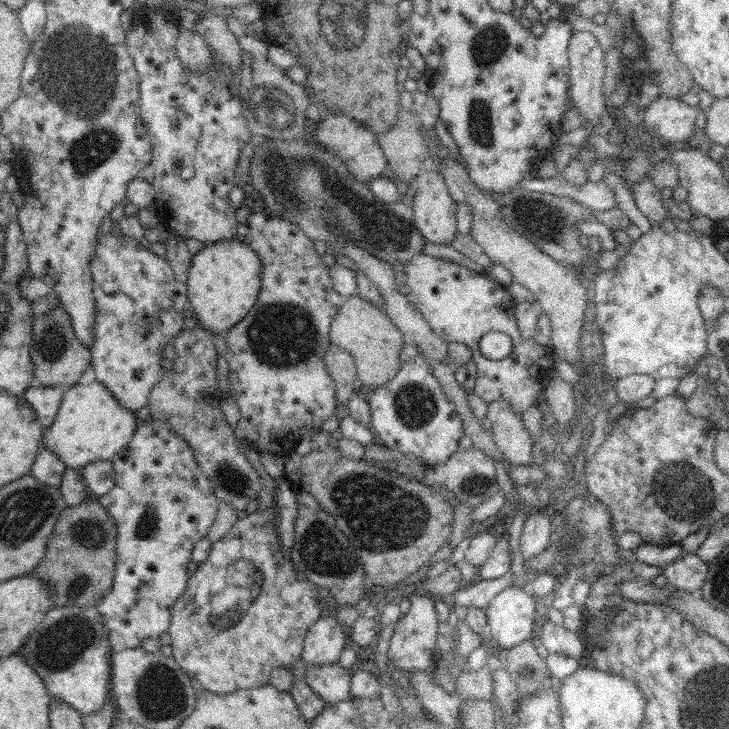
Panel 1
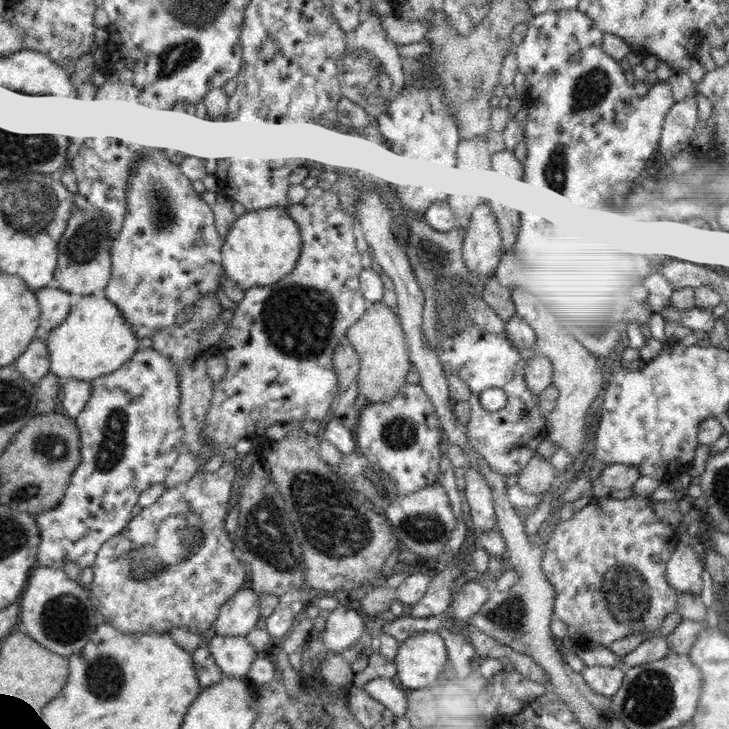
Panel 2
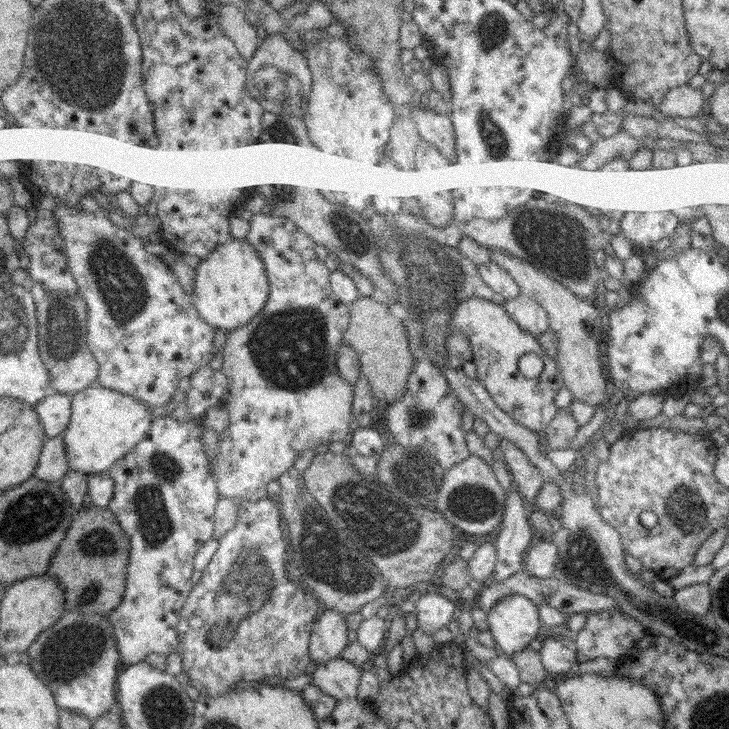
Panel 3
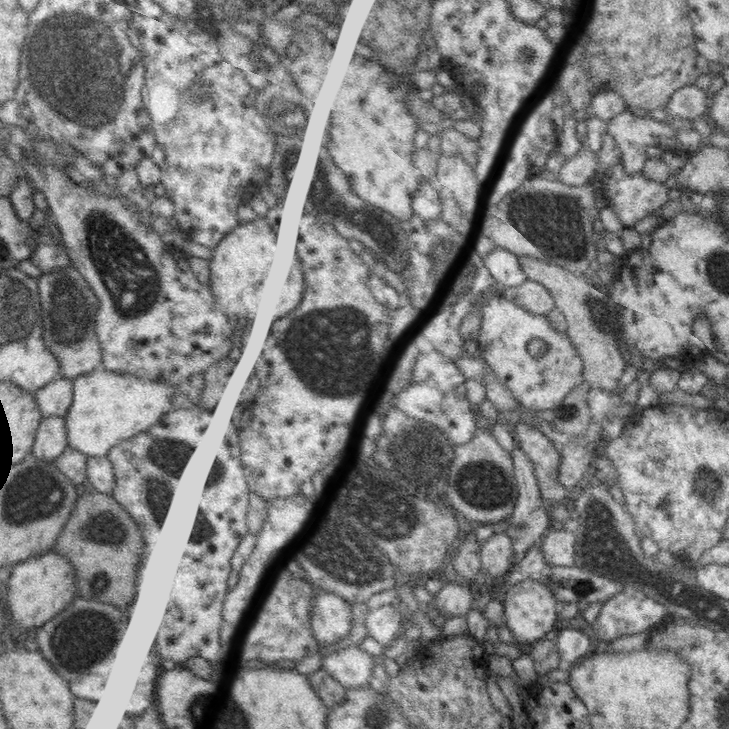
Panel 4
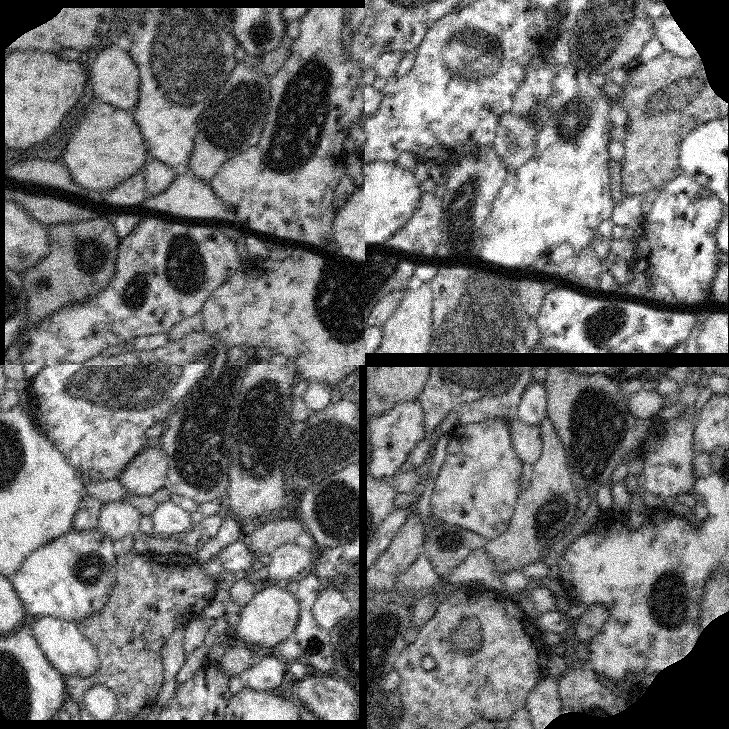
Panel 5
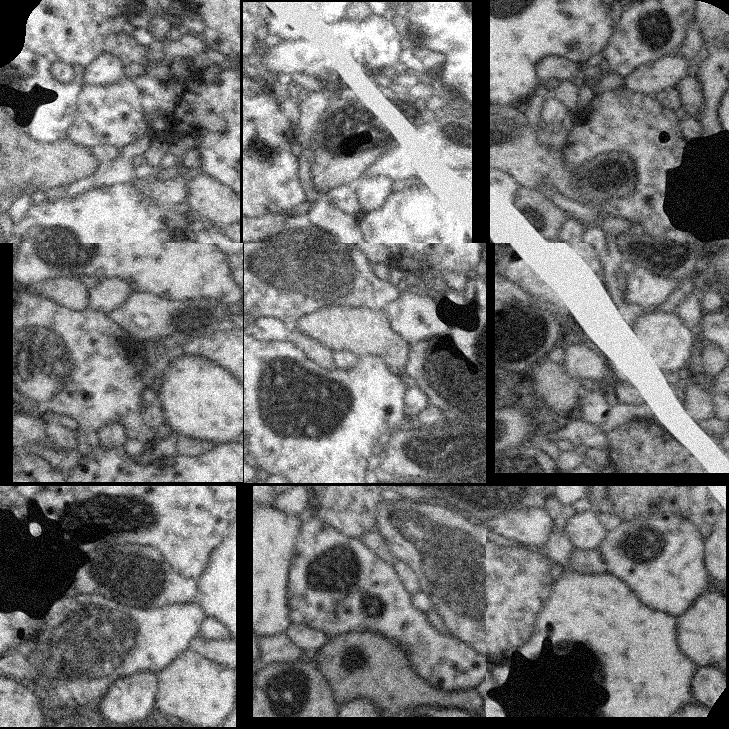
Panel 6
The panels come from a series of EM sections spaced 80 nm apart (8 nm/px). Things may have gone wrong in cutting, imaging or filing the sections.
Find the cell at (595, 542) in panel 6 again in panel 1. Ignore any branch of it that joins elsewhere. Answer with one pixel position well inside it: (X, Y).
(331, 682)

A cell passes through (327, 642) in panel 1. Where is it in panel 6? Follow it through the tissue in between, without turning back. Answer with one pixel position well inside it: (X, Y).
(527, 527)

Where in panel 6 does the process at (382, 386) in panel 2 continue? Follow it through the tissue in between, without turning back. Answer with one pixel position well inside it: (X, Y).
(361, 332)

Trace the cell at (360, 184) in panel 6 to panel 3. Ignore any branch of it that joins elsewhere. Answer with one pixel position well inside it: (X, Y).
(527, 313)

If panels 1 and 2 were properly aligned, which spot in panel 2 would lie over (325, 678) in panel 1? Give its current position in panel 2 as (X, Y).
(224, 654)

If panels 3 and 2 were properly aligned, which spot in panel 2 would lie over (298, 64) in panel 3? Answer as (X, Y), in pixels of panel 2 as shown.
(394, 63)

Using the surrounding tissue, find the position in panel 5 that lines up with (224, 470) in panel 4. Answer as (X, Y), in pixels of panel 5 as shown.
(195, 282)

